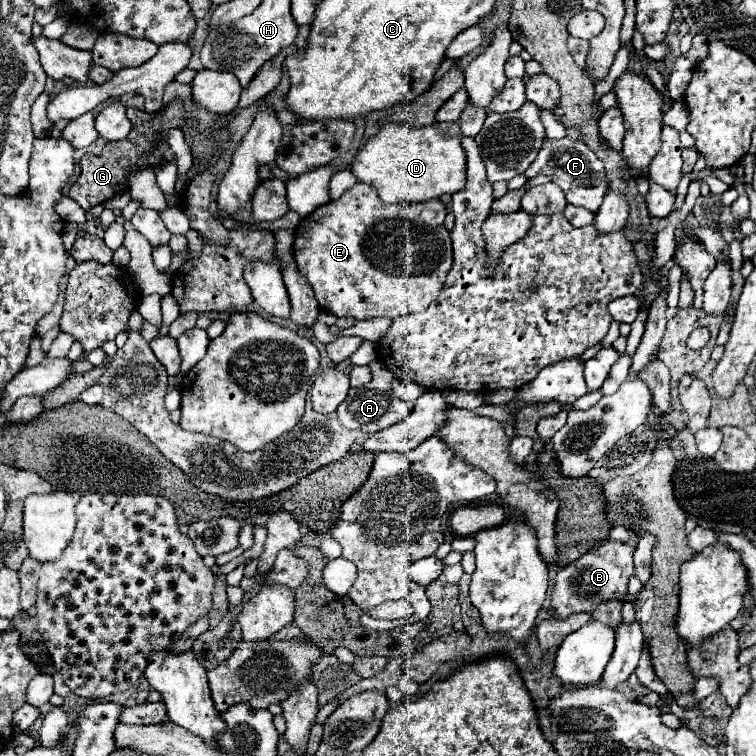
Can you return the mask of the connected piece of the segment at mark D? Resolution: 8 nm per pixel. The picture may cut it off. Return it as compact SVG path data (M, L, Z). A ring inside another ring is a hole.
M390 122L362 146L352 162L352 172L360 182L374 186L388 204L416 204L440 198L442 194L454 194L466 186L462 138L464 134L456 122L434 122L422 128Z

